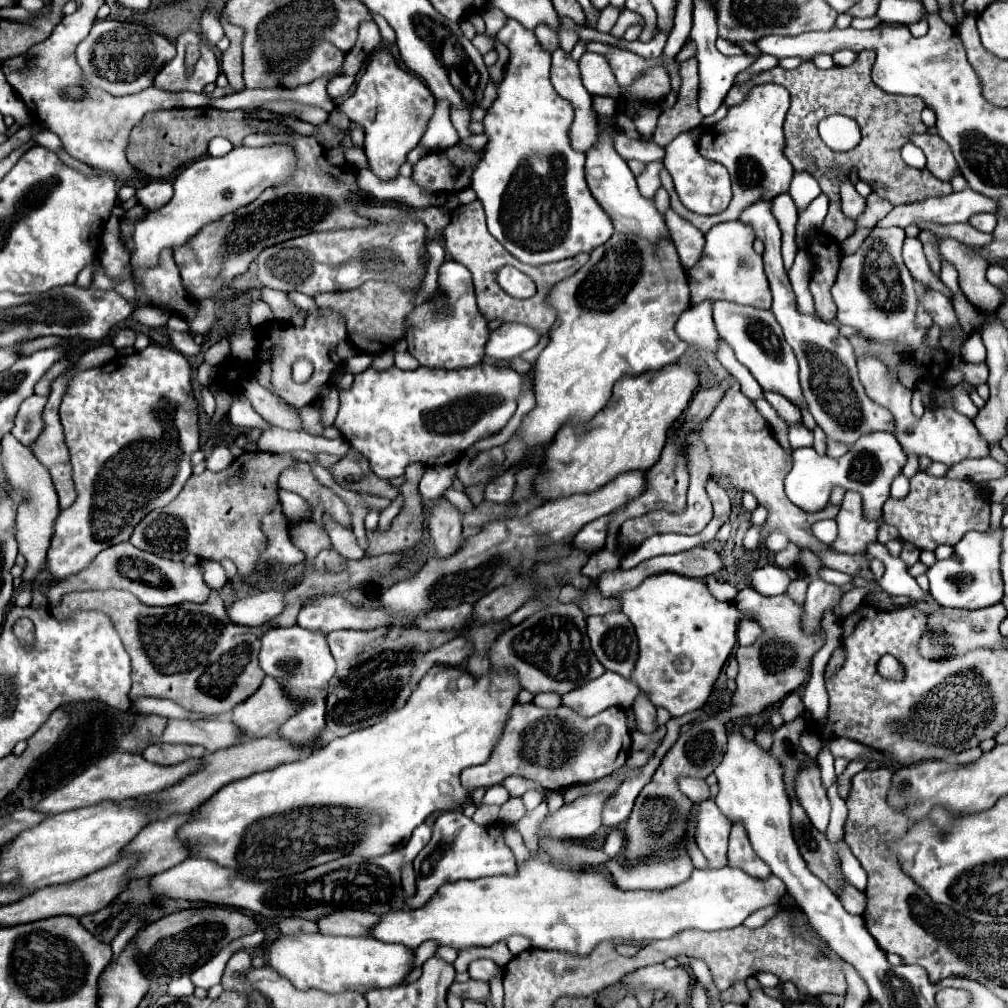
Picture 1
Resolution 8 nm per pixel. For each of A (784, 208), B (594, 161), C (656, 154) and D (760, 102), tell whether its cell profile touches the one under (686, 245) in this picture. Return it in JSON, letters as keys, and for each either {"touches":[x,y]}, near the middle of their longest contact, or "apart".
{"A":"apart","B":{"touches":[667,227]},"C":"apart","D":{"touches":[687,219]}}

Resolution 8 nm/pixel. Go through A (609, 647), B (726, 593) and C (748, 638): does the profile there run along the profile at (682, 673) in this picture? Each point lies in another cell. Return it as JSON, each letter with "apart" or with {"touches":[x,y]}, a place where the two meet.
{"A":{"touches":[636,638]},"B":{"touches":[713,595]},"C":{"touches":[738,627]}}

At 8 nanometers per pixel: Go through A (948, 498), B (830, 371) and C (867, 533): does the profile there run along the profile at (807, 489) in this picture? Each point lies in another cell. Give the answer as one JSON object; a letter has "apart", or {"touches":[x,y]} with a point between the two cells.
{"A":{"touches":[883,504]},"B":{"touches":[870,433]},"C":{"touches":[863,506]}}

